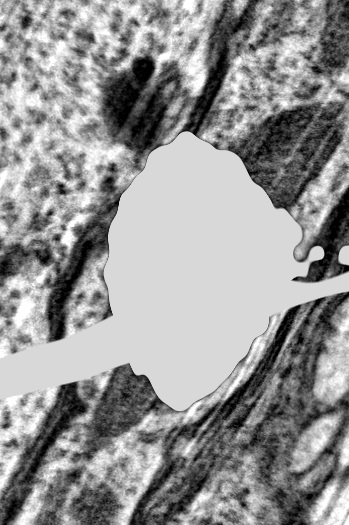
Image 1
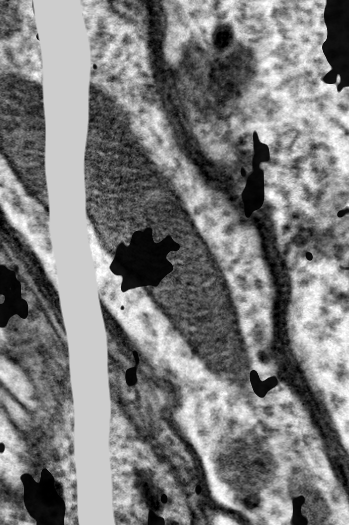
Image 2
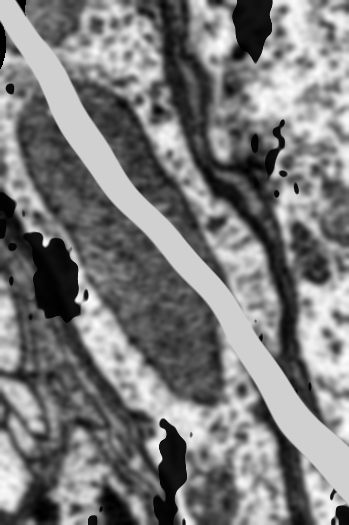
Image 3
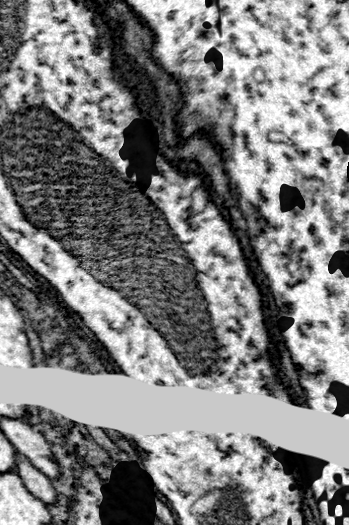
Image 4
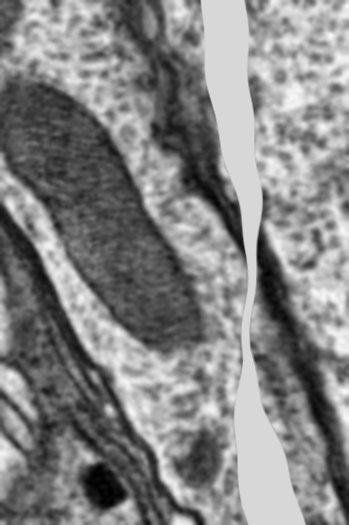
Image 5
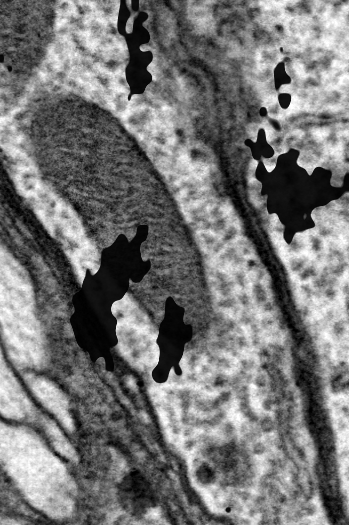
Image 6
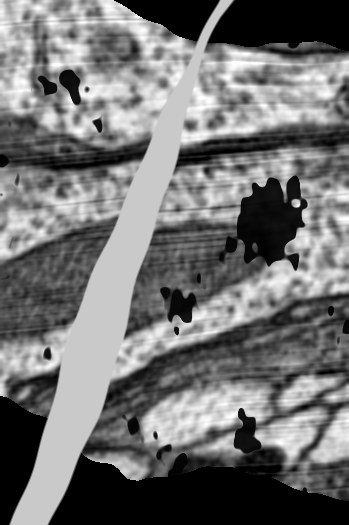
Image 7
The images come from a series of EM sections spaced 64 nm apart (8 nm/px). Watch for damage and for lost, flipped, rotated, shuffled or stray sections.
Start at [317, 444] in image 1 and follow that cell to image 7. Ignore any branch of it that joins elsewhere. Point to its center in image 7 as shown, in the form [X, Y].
[306, 388]

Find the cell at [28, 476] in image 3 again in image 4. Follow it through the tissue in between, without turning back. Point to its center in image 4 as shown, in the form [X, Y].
[2, 506]

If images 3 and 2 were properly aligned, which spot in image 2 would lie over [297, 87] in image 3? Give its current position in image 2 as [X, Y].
[279, 73]

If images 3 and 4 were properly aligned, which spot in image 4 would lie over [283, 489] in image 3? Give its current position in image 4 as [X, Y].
[292, 501]

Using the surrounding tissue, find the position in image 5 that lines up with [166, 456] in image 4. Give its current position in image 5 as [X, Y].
[144, 398]

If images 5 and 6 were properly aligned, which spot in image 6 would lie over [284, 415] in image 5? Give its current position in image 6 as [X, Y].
[279, 423]

